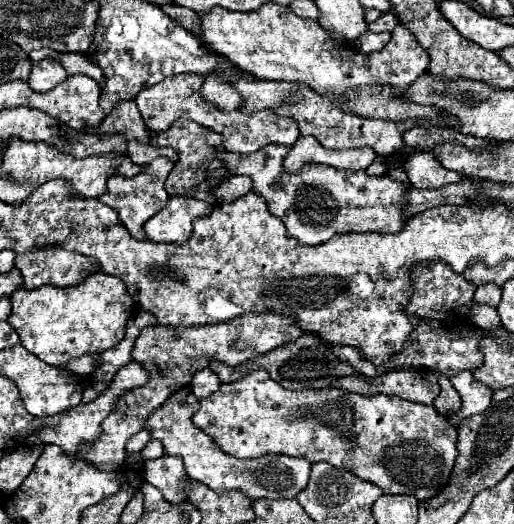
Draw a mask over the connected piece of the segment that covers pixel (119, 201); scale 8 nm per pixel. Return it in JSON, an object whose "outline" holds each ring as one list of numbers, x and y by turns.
{"outline":[[156,158,150,164,146,164,146,168,136,174,134,178,122,178,122,176,110,176,108,178,108,190,104,196,100,196,98,200,110,208,114,208,118,212,120,222,126,226,126,230,136,238,136,240,146,240,144,234,144,216,154,216,156,212,160,212,168,200,168,194,164,190,164,180,168,176,168,172,172,170,174,162,168,158]]}

